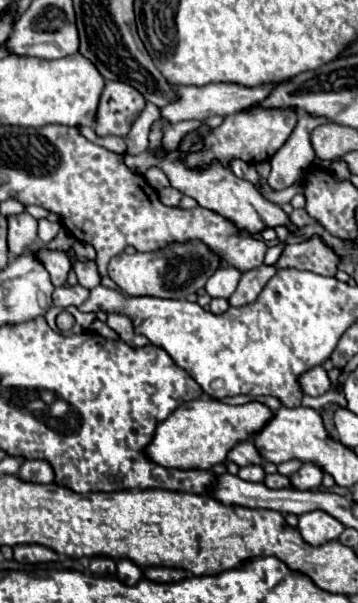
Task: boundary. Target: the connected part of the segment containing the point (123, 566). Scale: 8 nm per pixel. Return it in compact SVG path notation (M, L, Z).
M118 560L118 570L116 570L116 576L122 584L126 586L132 586L136 584L138 580L142 580L142 568L138 568L134 562L130 560Z

